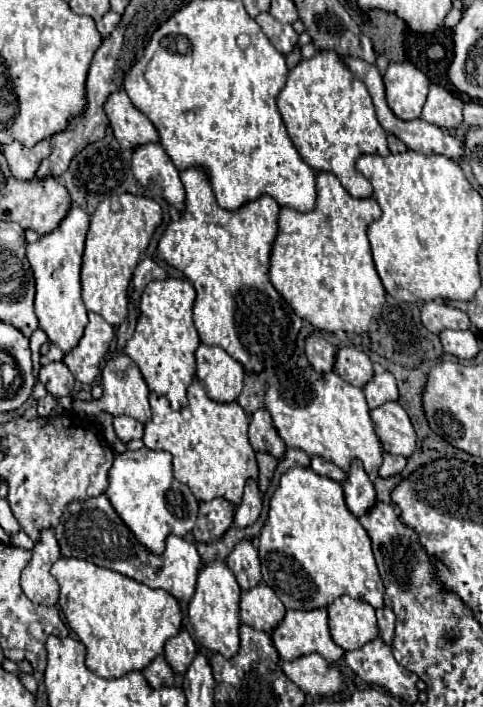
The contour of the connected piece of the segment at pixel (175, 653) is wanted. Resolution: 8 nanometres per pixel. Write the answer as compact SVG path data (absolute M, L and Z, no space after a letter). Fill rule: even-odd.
M181 628L181 632L173 638L169 638L165 644L165 660L169 662L169 666L175 672L181 672L181 674L189 668L195 652L197 652L195 642L185 628Z

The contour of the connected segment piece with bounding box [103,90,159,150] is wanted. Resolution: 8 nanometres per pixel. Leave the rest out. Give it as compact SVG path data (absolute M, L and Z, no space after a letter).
M125 90L113 92L111 98L107 98L103 108L105 108L109 126L113 128L117 142L125 150L133 150L139 144L159 140L159 134L155 126L151 124L151 120L131 104Z

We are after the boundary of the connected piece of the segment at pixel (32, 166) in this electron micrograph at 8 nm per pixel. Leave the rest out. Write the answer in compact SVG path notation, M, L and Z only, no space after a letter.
M41 140L33 148L25 148L21 142L13 142L3 148L3 154L17 180L31 180L35 178L39 164L51 154L51 144L49 140Z

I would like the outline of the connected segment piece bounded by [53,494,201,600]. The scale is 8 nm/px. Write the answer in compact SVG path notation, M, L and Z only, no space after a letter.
M105 494L87 500L69 502L63 512L63 518L53 528L53 534L65 558L73 556L89 560L97 566L115 570L141 584L147 584L149 588L163 588L177 600L189 600L191 594L195 594L195 582L197 582L197 570L201 568L201 558L193 542L169 534L165 540L167 544L165 552L151 554L125 526L125 522L119 518L119 514L115 512L115 508L111 506Z

